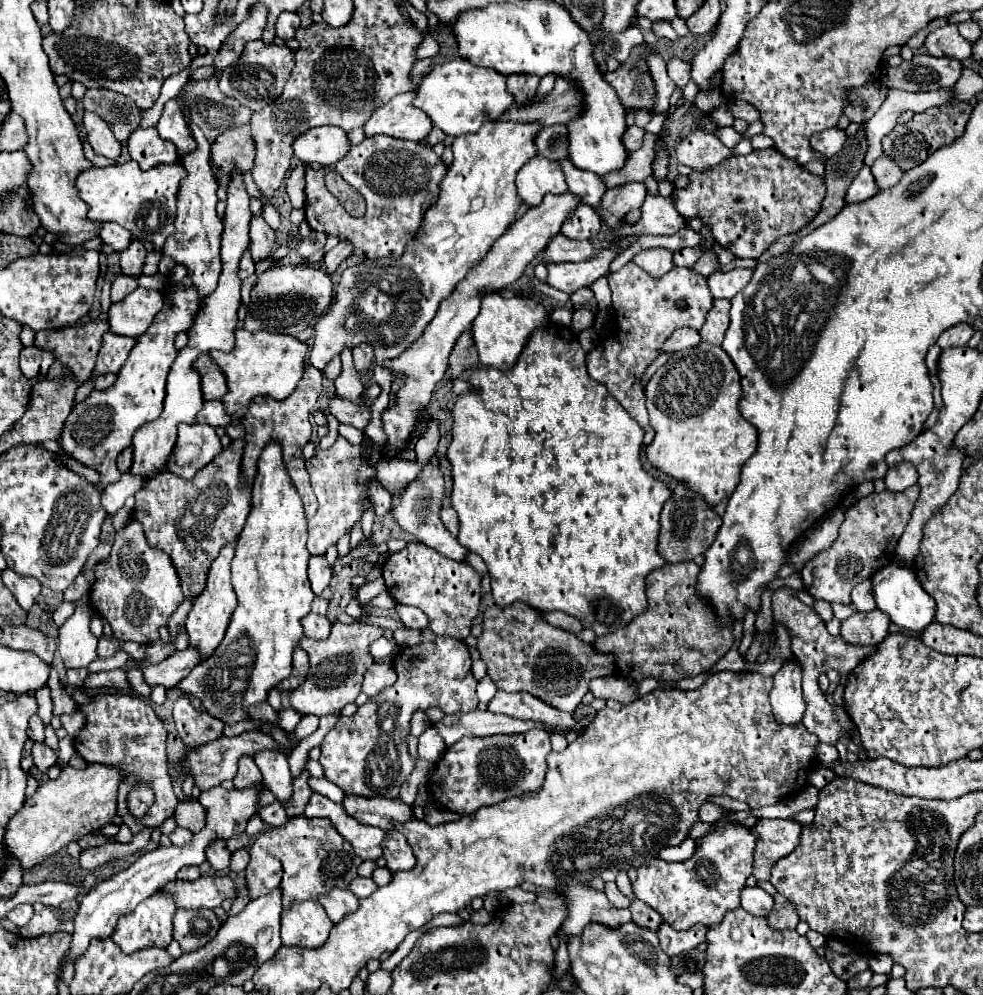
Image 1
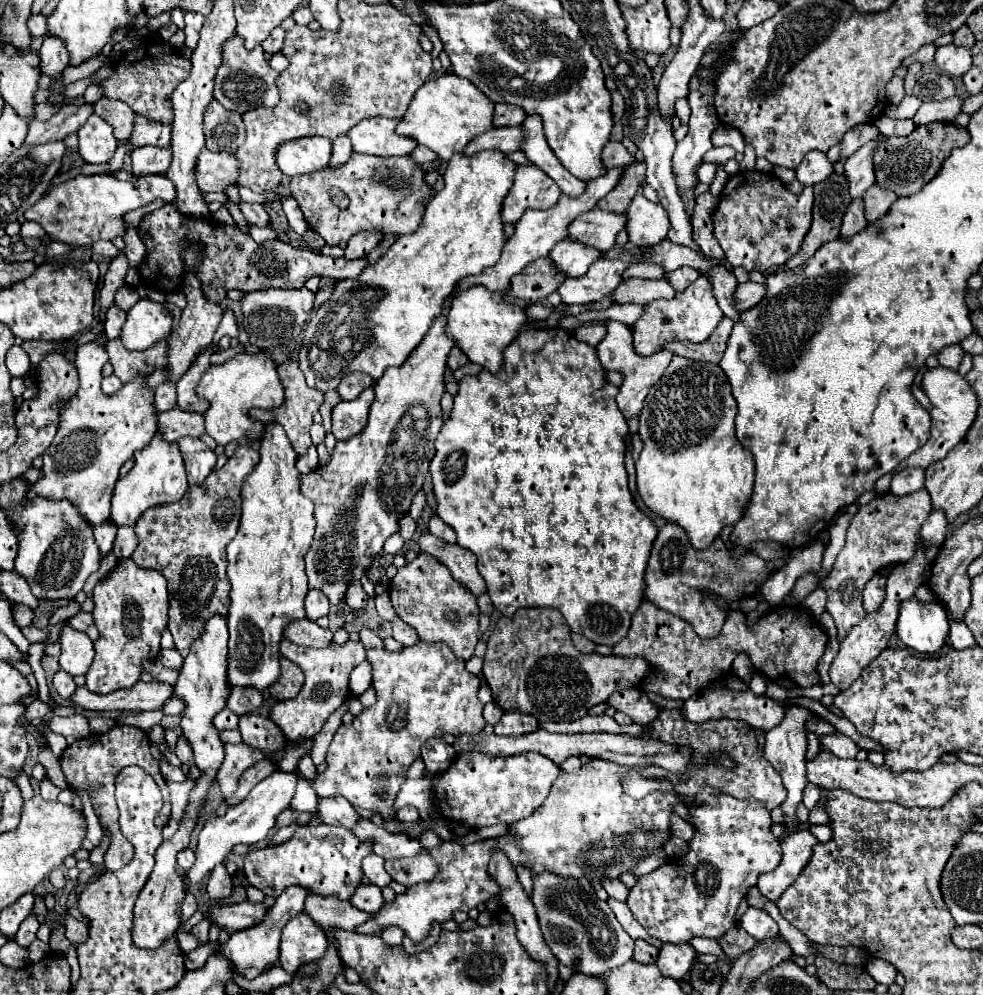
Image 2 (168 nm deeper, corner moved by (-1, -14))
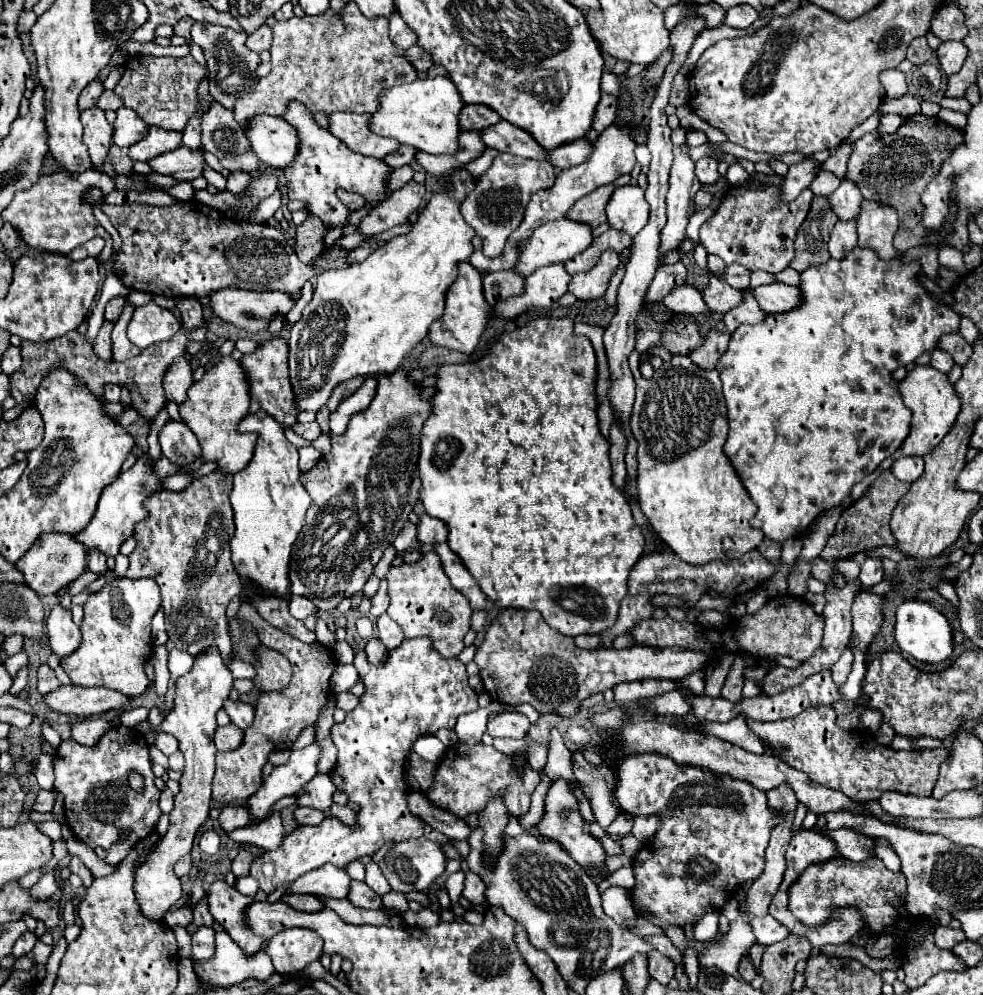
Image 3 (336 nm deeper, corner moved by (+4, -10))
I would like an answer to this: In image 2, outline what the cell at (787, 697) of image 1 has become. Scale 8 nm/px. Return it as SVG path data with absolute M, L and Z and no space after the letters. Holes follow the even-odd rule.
M791 701L783 703L783 707L785 707L785 717L783 717L783 721L781 721L775 729L767 731L767 735L765 735L765 759L781 773L783 785L785 785L785 789L787 789L787 799L783 801L781 809L783 809L785 815L787 815L785 827L787 827L789 833L793 833L793 831L797 829L797 825L799 825L799 821L795 819L795 807L797 807L797 803L801 801L803 789L805 789L805 785L807 785L807 777L805 777L805 773L807 773L807 771L805 771L807 727L805 727L805 725L807 725L807 721L813 717L813 713L811 713L807 707L801 707L801 705L791 703Z

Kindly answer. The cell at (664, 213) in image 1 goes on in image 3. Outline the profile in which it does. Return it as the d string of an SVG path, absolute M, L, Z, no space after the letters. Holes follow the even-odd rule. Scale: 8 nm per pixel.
M638 185L616 187L608 205L606 217L610 227L636 235L648 223L648 203L644 199L644 189Z

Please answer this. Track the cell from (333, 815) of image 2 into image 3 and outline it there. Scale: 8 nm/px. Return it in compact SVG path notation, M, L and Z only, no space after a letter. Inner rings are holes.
M318 773L314 779L310 779L302 791L296 795L298 805L314 807L320 811L328 811L332 805L332 793L336 791L336 785L332 783L328 773Z

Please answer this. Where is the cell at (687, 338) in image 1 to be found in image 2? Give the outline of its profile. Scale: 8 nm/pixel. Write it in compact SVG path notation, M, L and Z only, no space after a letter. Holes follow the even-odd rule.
M607 319L605 327L607 327L607 335L605 335L605 339L595 349L597 349L601 365L607 371L623 371L623 387L619 387L617 405L619 405L621 413L625 415L625 419L629 419L633 415L639 415L649 389L653 387L655 379L659 379L663 375L663 371L667 369L667 365L671 363L671 359L675 357L675 353L663 349L663 351L659 351L659 353L655 353L655 355L651 355L647 359L639 359L639 355L633 353L631 329L627 325L619 323L619 321L613 321L613 319Z

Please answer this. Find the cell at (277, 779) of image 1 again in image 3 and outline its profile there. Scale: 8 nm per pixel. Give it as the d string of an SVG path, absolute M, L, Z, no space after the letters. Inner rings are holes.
M226 697L224 701L224 711L228 713L230 721L234 725L238 725L242 731L246 727L250 727L250 723L254 721L254 707L250 703L244 703L240 699L232 699L232 697Z

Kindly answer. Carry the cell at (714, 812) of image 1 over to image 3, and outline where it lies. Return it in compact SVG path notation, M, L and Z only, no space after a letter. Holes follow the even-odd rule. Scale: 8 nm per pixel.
M636 817L634 819L634 827L632 827L632 835L640 841L640 843L648 843L654 835L654 831L660 827L658 817Z

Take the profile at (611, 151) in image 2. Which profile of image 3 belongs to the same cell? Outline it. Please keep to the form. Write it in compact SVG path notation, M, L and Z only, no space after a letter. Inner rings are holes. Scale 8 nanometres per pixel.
M576 139L572 143L568 143L568 145L564 143L562 147L546 151L548 153L546 157L556 169L568 169L572 165L584 163L590 157L590 151L592 151L592 145L586 139Z

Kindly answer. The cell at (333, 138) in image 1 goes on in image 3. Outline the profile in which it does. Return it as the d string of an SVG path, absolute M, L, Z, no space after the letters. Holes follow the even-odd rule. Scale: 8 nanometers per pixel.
M254 115L244 131L252 151L270 167L284 169L298 153L298 135L282 117Z

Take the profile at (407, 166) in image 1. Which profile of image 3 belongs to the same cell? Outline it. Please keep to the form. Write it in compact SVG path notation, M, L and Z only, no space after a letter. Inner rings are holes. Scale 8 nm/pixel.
M290 101L284 113L284 119L298 131L298 155L294 161L284 169L286 181L288 181L288 197L290 199L300 199L310 205L310 213L318 215L326 225L336 227L346 221L350 215L350 209L346 209L340 199L336 197L336 189L348 189L362 193L366 197L368 205L374 205L384 199L386 195L386 175L390 173L390 167L386 167L380 159L370 159L356 155L350 151L342 141L338 141L332 133L322 129L306 105L298 101Z

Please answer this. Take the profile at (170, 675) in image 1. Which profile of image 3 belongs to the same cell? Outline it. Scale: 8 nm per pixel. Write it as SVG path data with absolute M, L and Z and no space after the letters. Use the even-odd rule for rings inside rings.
M58 687L56 691L44 695L44 703L50 711L76 717L92 717L110 709L120 709L128 703L128 697L114 693L106 687L82 689L82 687Z

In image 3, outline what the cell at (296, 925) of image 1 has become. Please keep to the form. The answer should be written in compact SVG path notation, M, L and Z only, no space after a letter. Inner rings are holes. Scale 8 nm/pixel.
M290 929L274 935L266 953L270 955L276 973L294 975L302 971L312 961L318 961L322 955L322 939L310 929Z

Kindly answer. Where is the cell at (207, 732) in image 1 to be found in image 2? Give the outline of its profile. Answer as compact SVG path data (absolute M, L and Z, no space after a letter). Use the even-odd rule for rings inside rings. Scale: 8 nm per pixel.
M179 735L179 739L177 739L177 747L175 747L175 753L177 753L177 757L179 757L179 761L181 761L183 765L187 765L187 767L195 765L193 749L189 747L189 741L185 739L185 735Z

